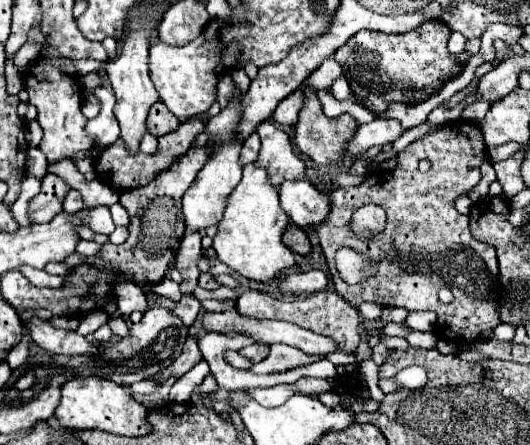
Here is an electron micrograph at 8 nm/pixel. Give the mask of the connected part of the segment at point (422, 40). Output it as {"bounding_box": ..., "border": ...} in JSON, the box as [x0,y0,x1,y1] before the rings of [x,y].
{"bounding_box":[333,20,455,114],"border":[[[429,20],[407,34],[383,34],[371,30],[359,30],[351,36],[333,58],[347,68],[351,90],[363,98],[365,106],[379,114],[385,112],[391,102],[419,104],[437,94],[443,78],[455,74],[455,56],[447,50],[449,28],[443,22]]]}

